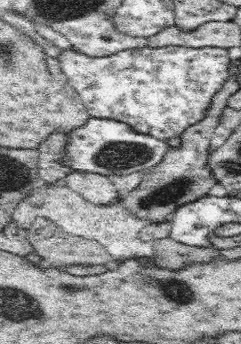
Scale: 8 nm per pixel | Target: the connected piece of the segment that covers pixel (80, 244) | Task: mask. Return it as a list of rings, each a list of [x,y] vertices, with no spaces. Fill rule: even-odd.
[[[43,217],[33,222],[26,239],[45,264],[57,269],[68,265],[108,265],[114,261],[100,243],[56,230]]]

